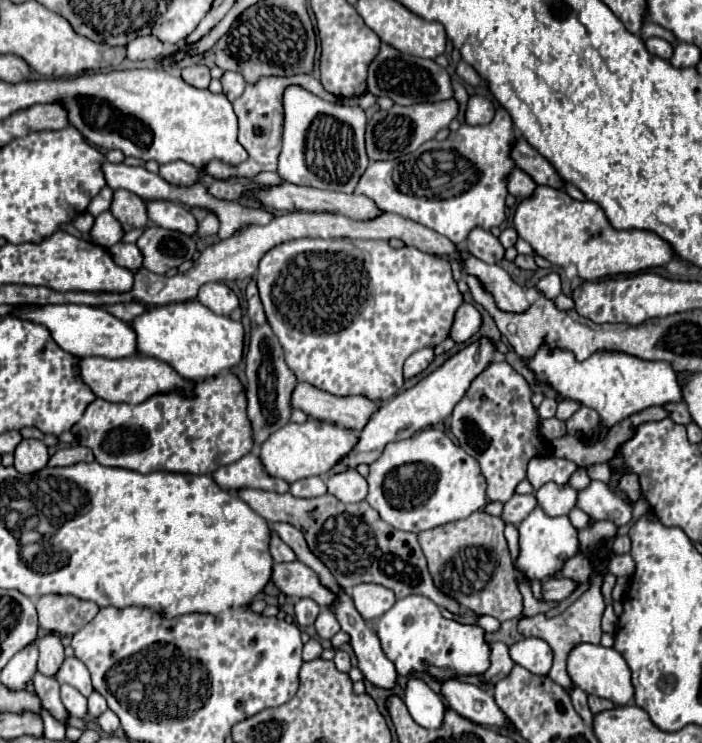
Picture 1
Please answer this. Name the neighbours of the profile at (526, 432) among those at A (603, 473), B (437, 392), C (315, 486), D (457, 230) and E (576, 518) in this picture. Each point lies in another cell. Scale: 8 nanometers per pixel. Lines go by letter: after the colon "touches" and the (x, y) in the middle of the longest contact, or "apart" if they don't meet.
A: apart
B: touches (469, 386)
C: apart
D: apart
E: apart

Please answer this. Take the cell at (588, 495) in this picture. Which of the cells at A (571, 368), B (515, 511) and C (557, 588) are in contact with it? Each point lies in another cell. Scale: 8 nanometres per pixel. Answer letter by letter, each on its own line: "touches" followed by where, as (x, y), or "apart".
A: apart
B: apart
C: apart

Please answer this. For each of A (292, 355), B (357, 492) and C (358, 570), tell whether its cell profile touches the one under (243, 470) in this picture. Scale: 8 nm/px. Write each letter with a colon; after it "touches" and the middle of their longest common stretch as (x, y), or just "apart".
A: apart
B: apart
C: touches (263, 490)

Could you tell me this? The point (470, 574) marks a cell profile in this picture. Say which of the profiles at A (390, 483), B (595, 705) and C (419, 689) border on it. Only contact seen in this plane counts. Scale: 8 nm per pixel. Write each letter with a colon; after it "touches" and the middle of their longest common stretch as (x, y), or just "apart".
A: touches (450, 521)
B: apart
C: apart

